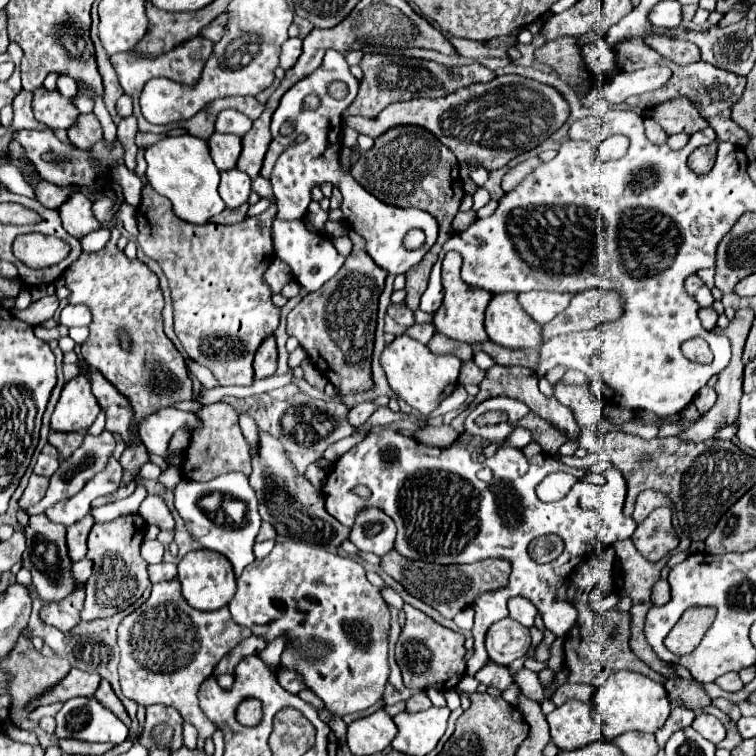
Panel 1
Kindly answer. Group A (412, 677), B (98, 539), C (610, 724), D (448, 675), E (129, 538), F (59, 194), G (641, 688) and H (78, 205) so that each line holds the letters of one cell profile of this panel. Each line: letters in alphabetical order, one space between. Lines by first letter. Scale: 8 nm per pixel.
A D
B E
C G
F
H

